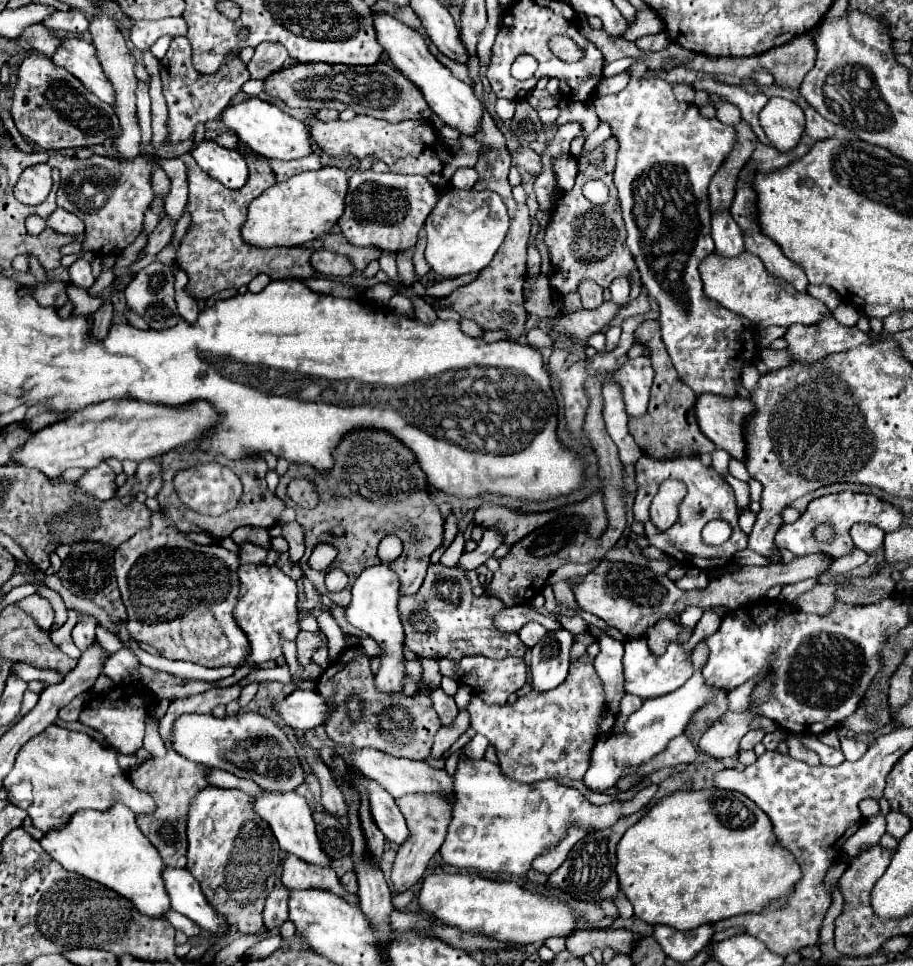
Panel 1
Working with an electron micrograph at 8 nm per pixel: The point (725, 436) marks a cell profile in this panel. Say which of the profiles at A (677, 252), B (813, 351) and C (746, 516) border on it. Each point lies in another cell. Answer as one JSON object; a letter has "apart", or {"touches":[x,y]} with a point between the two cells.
{"A":{"touches":[717,394]},"B":"apart","C":"apart"}

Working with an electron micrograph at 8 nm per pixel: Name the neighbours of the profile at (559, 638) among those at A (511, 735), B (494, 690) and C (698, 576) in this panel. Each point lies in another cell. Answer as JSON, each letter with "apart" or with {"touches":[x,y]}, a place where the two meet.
{"A":{"touches":[558,684]},"B":{"touches":[528,666]},"C":"apart"}

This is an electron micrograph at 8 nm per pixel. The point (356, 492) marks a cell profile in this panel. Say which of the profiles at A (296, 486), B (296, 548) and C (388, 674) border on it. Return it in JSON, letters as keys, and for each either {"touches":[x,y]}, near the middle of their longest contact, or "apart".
{"A":{"touches":[296,502]},"B":{"touches":[304,538]},"C":{"touches":[357,578]}}

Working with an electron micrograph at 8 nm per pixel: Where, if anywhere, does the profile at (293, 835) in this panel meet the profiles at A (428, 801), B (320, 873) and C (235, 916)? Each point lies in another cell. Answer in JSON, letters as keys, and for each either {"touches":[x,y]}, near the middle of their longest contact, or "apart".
{"A":"apart","B":{"touches":[305,859]},"C":{"touches":[266,823]}}

